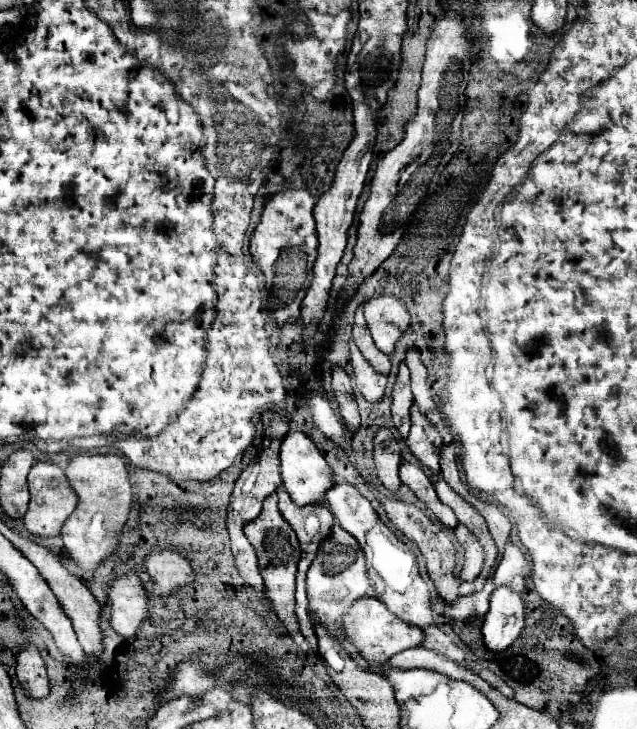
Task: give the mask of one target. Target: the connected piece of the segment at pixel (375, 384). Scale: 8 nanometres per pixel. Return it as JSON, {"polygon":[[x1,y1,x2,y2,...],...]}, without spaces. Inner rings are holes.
{"polygon":[[350,340,350,362,354,368,354,376,356,376,356,386,360,390,360,394,368,400,368,402,378,402,384,396,386,390,386,376,376,372,362,356,362,352,356,348,356,344]]}

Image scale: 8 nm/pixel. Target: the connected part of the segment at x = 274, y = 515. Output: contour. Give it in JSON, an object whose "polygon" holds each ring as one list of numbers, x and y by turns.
{"polygon":[[274,494,264,500,264,508,262,508,260,516,244,526,244,534,250,540,250,544,256,548,258,568,260,568,262,578,264,578,264,594,270,600,274,616,280,620,280,624,286,628,286,632,292,636,292,640,300,646,300,650,308,652,310,644,302,636,300,626,298,626,298,618,294,612,294,574,296,574,296,564,300,560,302,550,298,546,294,530,282,518,282,514,278,510,278,500]]}

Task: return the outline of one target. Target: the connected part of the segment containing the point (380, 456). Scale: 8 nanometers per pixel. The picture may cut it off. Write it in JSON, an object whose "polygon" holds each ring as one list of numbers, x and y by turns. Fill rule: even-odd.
{"polygon":[[380,428,374,436,374,462,378,468,380,482,390,492,396,492,400,486,400,478,398,478,400,446,394,440,394,434,390,432,390,428]]}

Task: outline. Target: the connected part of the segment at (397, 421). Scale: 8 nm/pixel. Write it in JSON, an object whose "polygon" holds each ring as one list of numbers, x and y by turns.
{"polygon":[[402,362,400,364,400,372,392,390,392,420,394,426,398,428,398,432,402,434,402,438,408,436,410,430,410,404,414,402,412,398,412,390,410,390,410,372,408,366]]}

